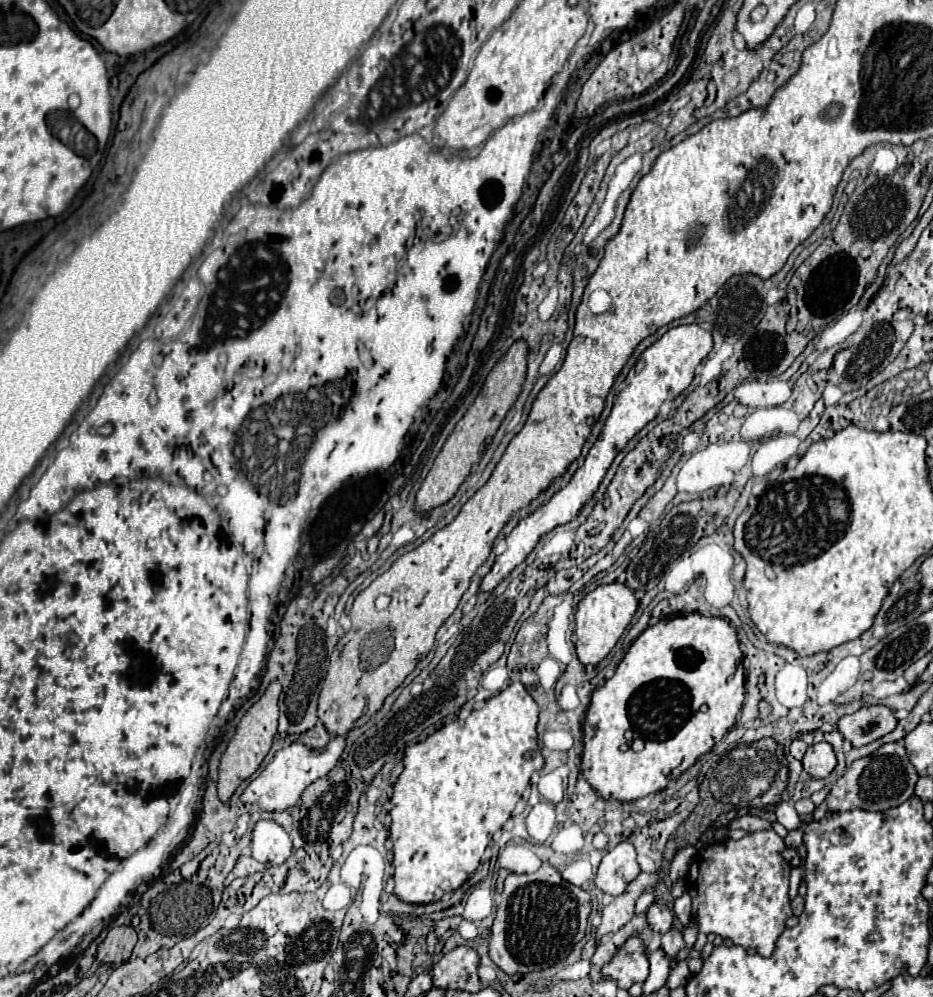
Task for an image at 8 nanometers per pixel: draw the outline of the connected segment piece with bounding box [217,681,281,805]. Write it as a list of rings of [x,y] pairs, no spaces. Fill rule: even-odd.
[[[271,681],[271,685],[267,687],[265,695],[245,713],[245,717],[241,719],[241,723],[237,725],[237,731],[233,735],[233,739],[229,741],[223,757],[221,757],[221,763],[219,763],[219,781],[217,781],[217,793],[219,793],[219,799],[221,803],[229,803],[231,795],[235,793],[235,789],[239,787],[239,783],[243,783],[247,777],[251,777],[261,761],[265,759],[265,755],[269,753],[271,749],[271,741],[277,733],[277,717],[279,717],[279,705],[277,705],[277,699],[281,695],[281,687],[279,683]]]

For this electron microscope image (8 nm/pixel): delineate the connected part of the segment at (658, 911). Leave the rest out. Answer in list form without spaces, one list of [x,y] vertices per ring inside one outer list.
[[[653,903],[649,907],[649,911],[647,911],[647,919],[649,919],[651,929],[663,935],[663,933],[667,933],[673,927],[673,919],[675,917],[673,917],[673,913],[671,913],[671,909],[667,905]]]

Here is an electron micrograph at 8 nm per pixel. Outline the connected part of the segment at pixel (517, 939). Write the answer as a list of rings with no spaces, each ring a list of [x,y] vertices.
[[[547,863],[531,875],[511,873],[505,879],[503,899],[497,907],[497,917],[491,929],[489,957],[507,975],[547,969],[563,961],[573,945],[583,939],[589,911],[589,893],[567,883],[559,871]]]

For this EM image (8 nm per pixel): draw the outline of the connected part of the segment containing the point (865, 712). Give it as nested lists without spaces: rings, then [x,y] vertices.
[[[861,707],[853,715],[845,715],[839,721],[839,731],[853,747],[863,747],[897,727],[897,719],[889,707]]]

